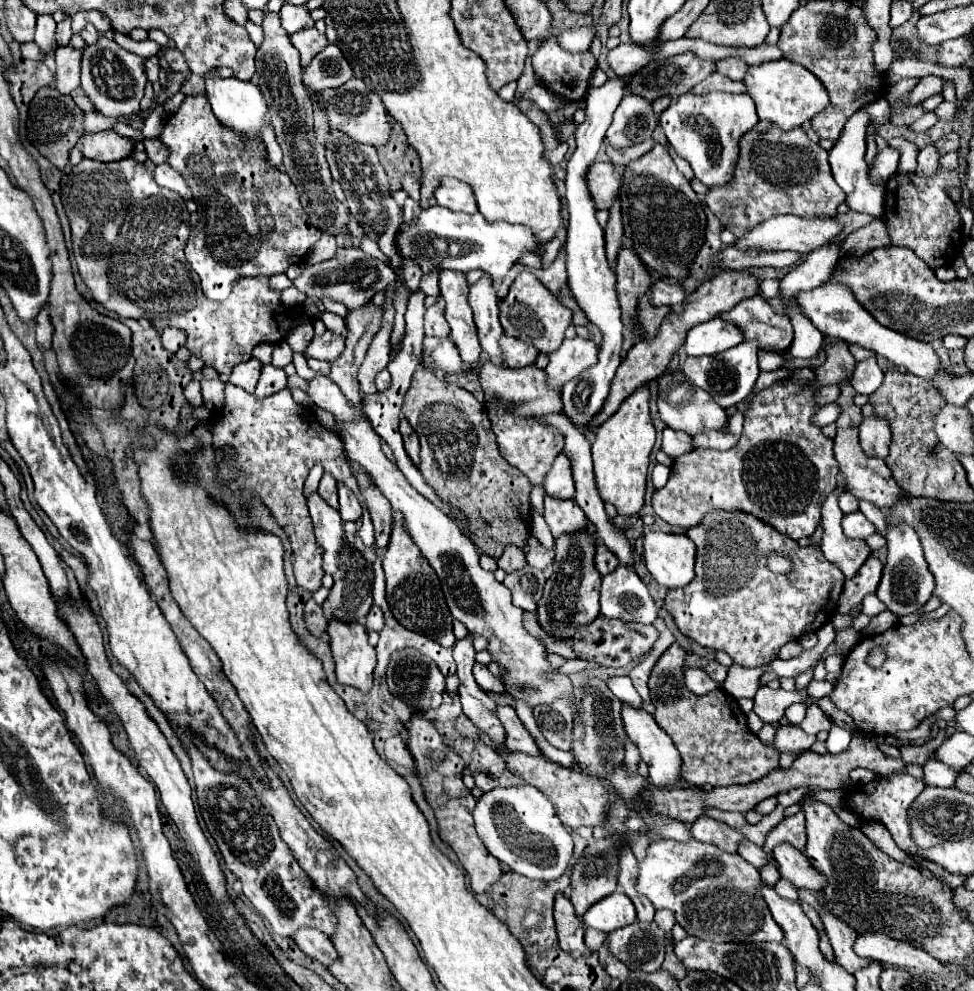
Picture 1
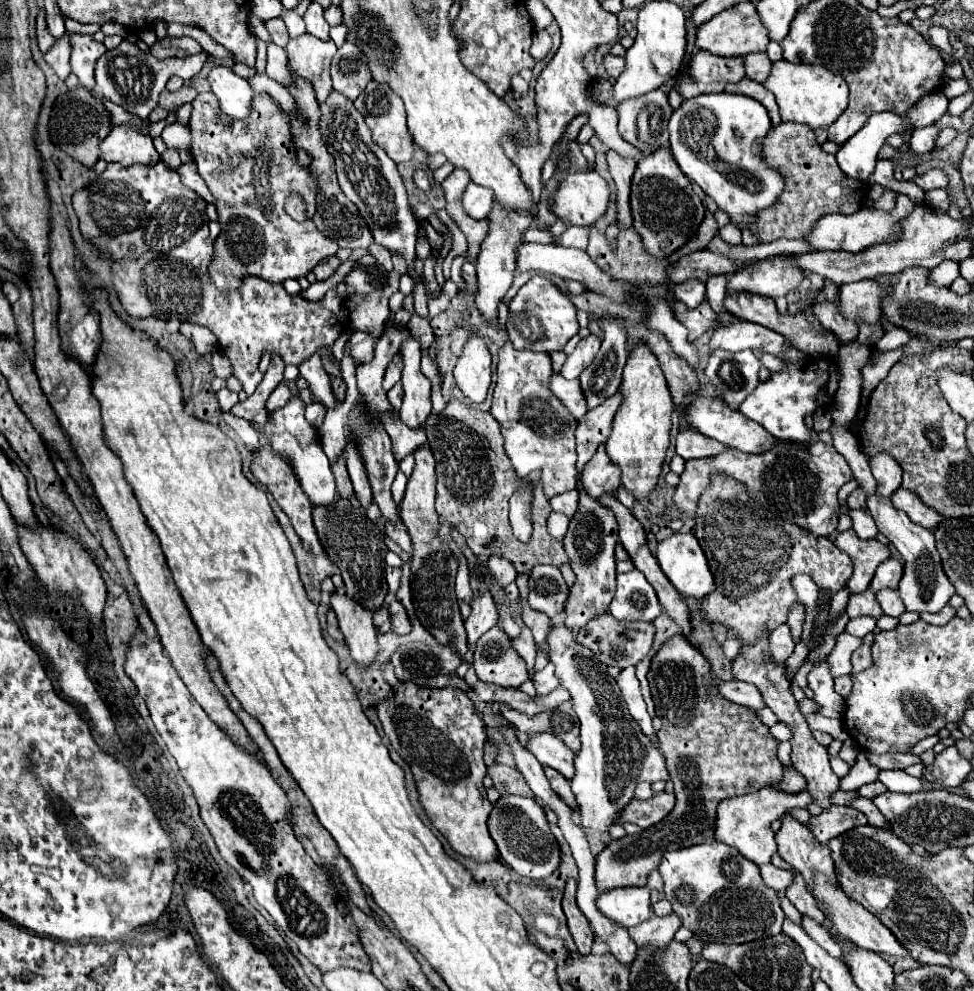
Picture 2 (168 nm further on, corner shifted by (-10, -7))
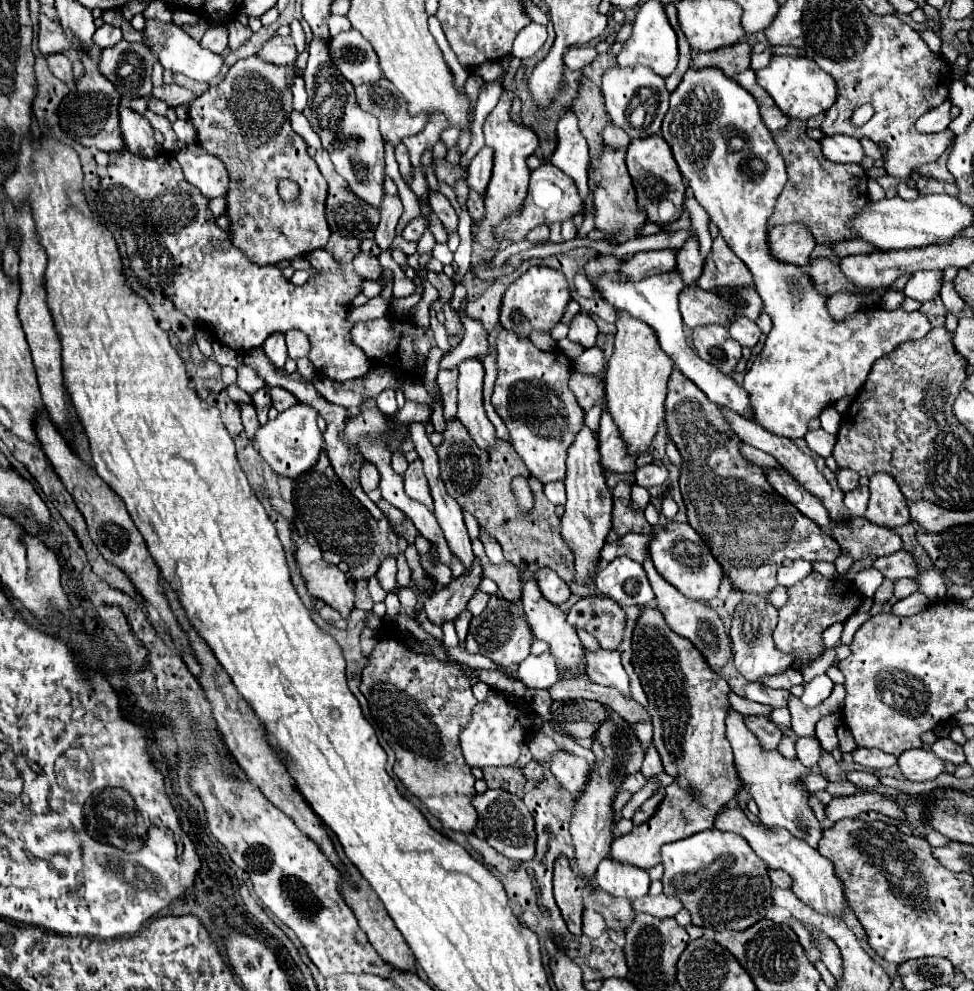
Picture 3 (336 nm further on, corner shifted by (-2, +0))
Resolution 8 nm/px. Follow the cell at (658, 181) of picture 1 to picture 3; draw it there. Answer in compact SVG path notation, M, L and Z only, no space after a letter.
M661 136L631 140L627 150L627 168L637 192L637 206L647 214L647 220L659 226L675 222L685 210L685 184L667 142Z

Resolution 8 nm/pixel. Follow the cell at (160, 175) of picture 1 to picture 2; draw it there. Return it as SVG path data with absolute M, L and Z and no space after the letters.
M187 163L187 165L181 165L177 169L177 173L181 175L181 181L191 187L199 197L203 197L207 203L215 203L215 197L211 195L211 191L205 187L201 175L195 171L195 163Z

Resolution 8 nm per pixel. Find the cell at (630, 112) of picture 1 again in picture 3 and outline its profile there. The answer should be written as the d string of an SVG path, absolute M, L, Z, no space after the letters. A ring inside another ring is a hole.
M615 66L615 68L611 68L611 70L605 72L605 76L603 76L603 86L601 86L601 88L603 88L603 94L605 94L605 106L607 106L609 120L611 120L615 126L619 126L621 130L625 130L625 132L629 134L629 138L647 138L647 136L651 136L651 134L660 133L662 121L669 108L670 96L667 88L665 88L665 80L663 80L661 76L653 74L649 68L643 68L643 66L635 66L635 68L617 68L617 66ZM639 88L651 88L653 92L659 92L661 110L657 110L657 124L651 124L651 126L647 126L647 128L635 130L635 128L629 126L627 106L629 106L629 103L633 100L635 94L637 94Z

